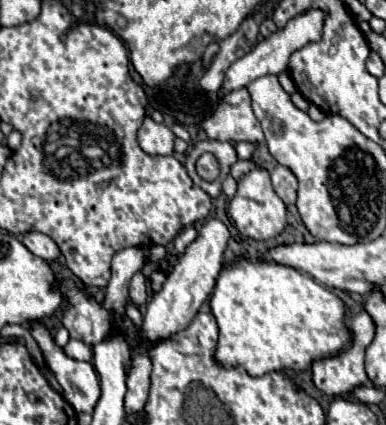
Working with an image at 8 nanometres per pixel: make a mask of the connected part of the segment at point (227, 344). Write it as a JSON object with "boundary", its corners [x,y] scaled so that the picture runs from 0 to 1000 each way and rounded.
{"boundary":[[[617,602],[580,621],[544,725],[565,758],[560,852],[580,866],[627,861],[648,885],[741,866],[793,871],[829,838],[860,838],[907,809],[886,706],[808,649],[694,607]]]}

